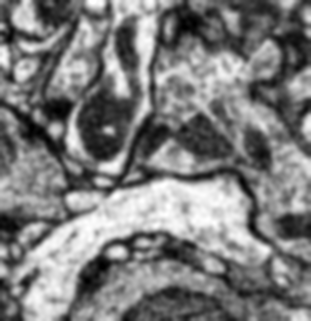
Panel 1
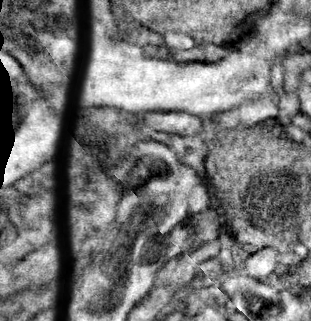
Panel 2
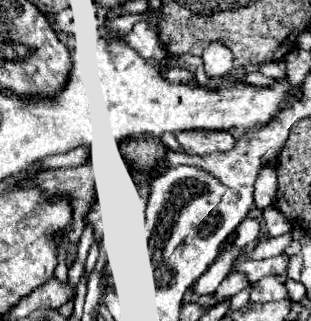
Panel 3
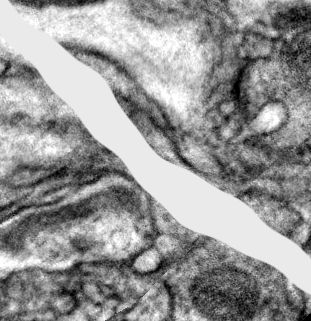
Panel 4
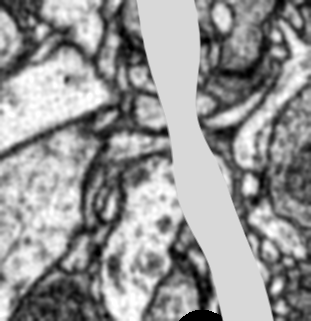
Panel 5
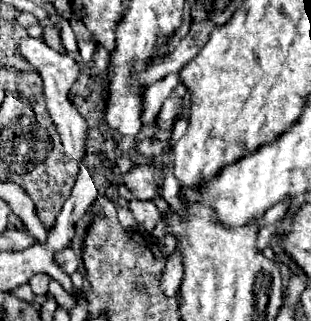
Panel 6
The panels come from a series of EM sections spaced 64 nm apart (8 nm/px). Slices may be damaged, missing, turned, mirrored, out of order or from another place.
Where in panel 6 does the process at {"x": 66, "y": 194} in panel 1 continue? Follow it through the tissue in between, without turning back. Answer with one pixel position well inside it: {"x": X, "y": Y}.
{"x": 142, "y": 180}

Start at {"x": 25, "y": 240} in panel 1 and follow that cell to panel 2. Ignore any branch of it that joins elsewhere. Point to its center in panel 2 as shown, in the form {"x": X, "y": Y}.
{"x": 262, "y": 108}

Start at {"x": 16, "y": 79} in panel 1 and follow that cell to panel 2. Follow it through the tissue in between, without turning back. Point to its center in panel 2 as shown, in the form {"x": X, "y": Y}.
{"x": 214, "y": 297}

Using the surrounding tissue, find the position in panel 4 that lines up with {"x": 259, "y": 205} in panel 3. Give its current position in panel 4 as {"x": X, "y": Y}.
{"x": 133, "y": 267}

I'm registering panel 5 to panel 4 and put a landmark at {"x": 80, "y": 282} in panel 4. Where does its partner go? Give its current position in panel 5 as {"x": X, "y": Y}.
{"x": 191, "y": 264}

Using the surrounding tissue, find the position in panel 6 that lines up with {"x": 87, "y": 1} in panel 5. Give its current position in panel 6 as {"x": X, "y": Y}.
{"x": 210, "y": 285}

